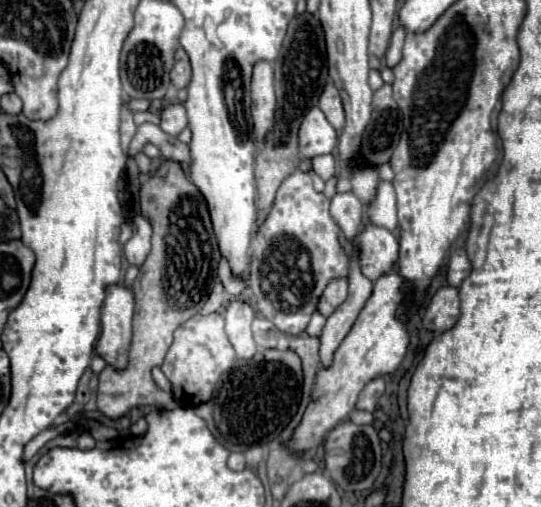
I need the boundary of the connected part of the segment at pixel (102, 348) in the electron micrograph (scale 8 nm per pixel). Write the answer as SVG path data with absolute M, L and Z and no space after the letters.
M111 285L101 309L101 335L95 345L95 353L115 369L127 367L127 355L131 345L131 317L133 317L133 293L123 285Z

